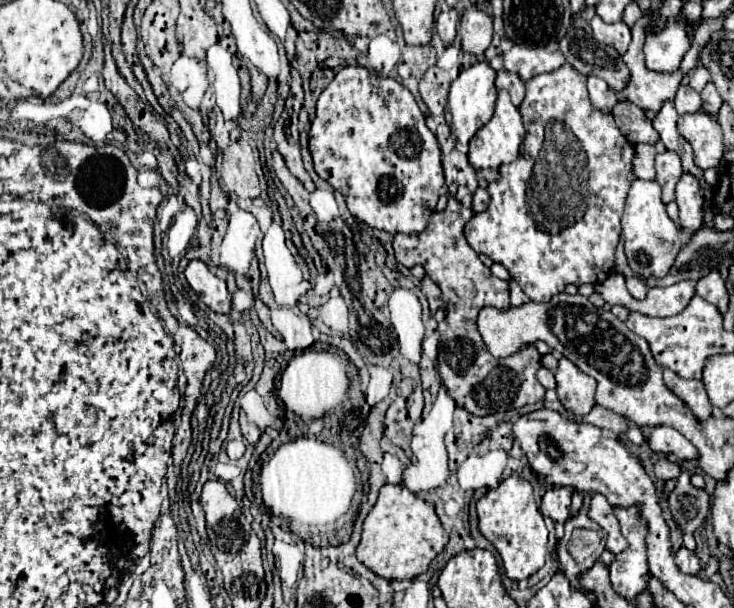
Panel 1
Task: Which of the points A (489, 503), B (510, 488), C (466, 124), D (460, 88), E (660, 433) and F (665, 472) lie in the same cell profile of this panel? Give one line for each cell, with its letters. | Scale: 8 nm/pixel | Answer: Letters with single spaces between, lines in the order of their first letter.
A B
C D
E
F

